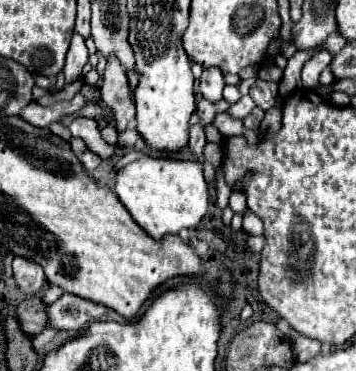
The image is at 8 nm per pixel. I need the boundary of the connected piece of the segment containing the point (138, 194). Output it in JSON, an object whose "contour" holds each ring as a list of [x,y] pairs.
{"contour":[[[170,157],[138,159],[118,171],[114,191],[122,205],[130,211],[132,219],[154,239],[196,227],[210,209],[210,187],[200,161]]]}

